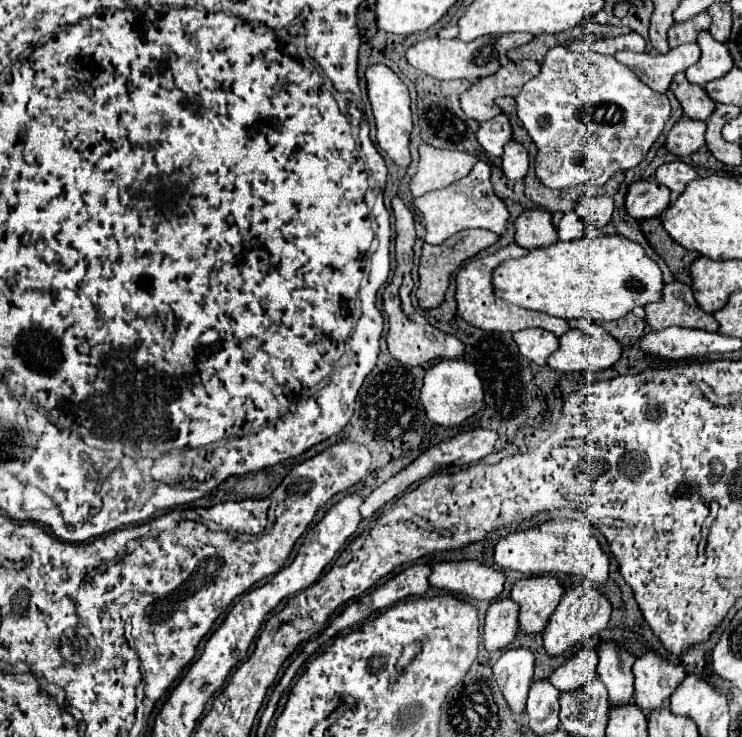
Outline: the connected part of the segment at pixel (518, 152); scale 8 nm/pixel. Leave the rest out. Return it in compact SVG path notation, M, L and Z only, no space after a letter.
M511 140L507 146L505 146L505 152L501 156L503 164L503 172L509 180L523 180L529 172L529 156L527 156L527 150L523 144Z

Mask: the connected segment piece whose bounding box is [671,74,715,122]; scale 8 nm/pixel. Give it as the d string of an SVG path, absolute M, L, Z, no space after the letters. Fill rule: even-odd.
M677 74L677 78L673 78L671 90L675 92L677 100L681 102L683 112L685 112L687 118L703 120L705 122L713 114L715 102L709 98L705 88L687 82L685 74Z

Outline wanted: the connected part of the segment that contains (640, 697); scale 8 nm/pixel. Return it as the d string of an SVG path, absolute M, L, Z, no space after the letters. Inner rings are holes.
M649 652L635 660L633 664L635 674L635 704L645 712L651 714L657 708L663 708L671 694L681 686L685 680L683 664L673 664L663 660L659 654Z

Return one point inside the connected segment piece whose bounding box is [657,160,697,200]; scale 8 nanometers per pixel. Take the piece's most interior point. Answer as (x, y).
(676, 175)

